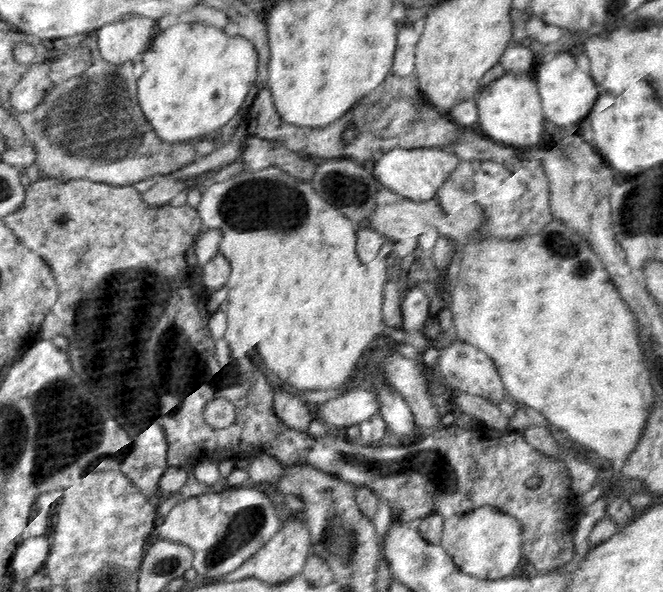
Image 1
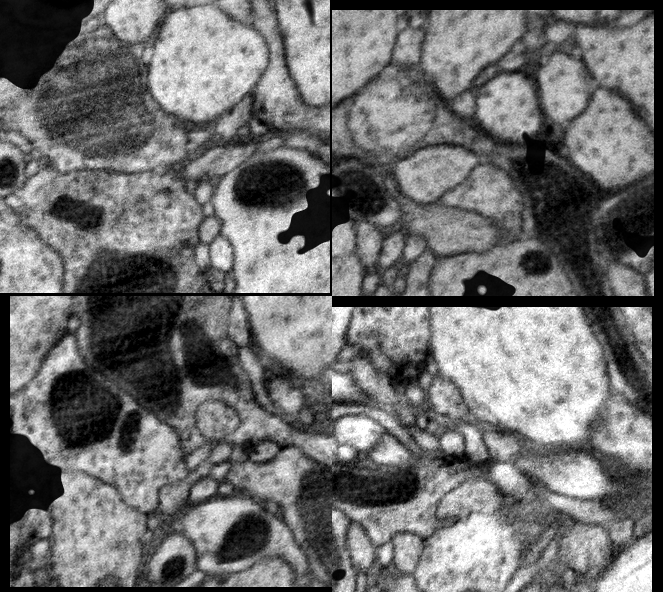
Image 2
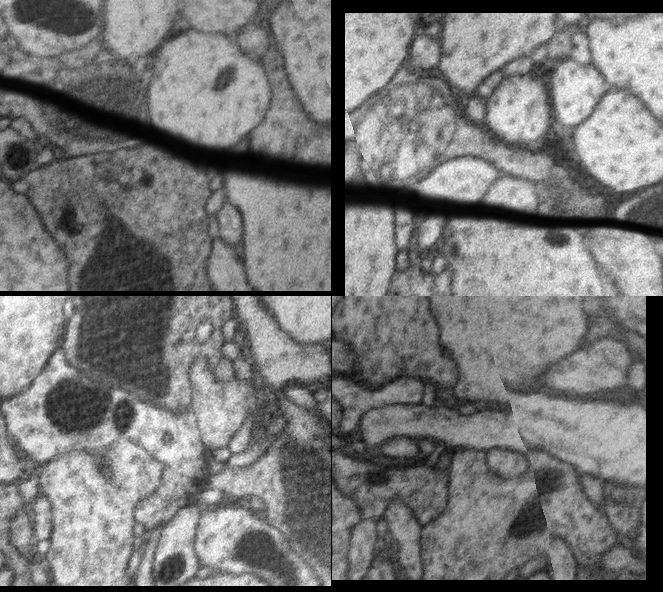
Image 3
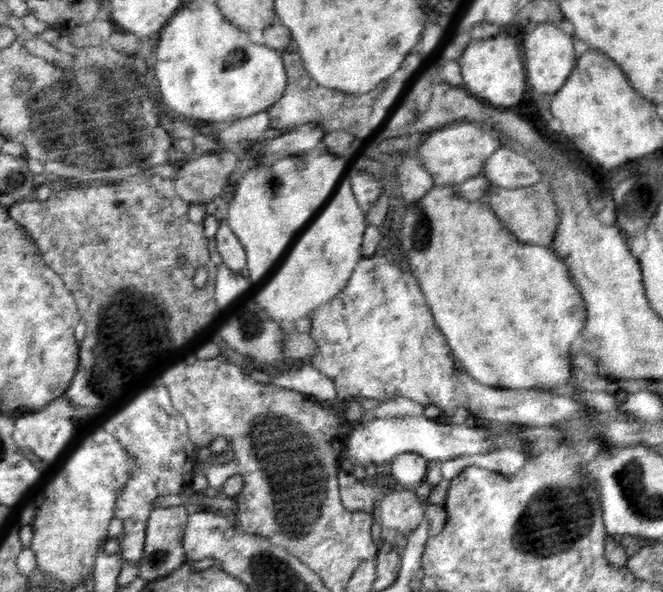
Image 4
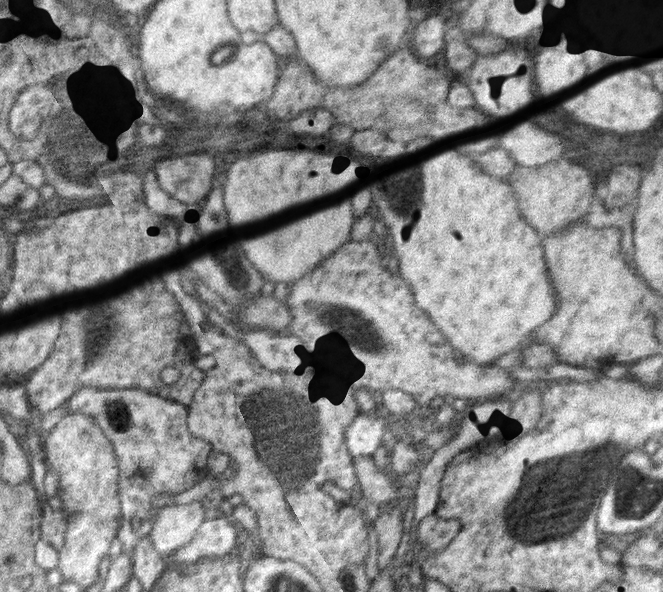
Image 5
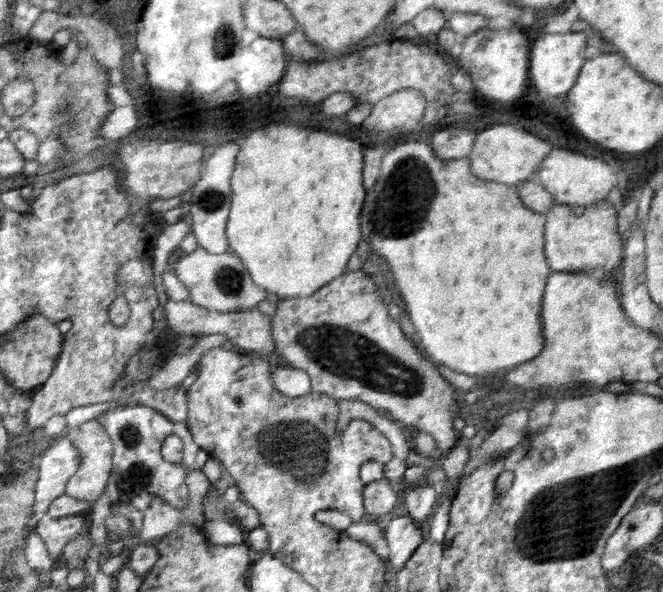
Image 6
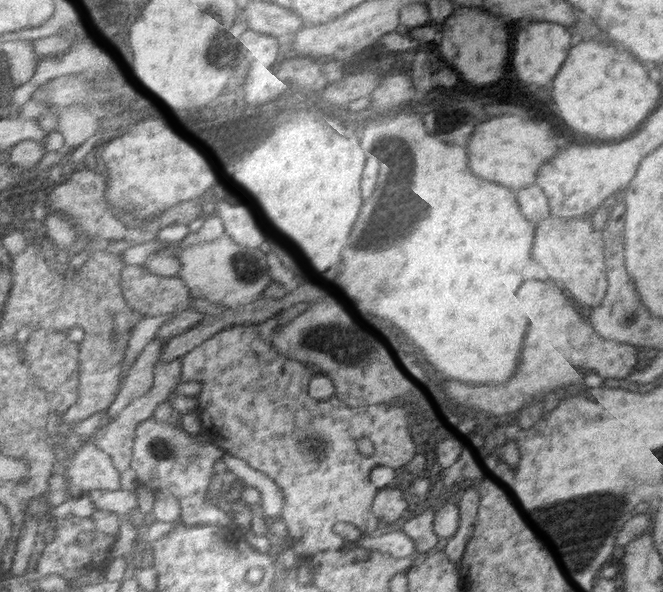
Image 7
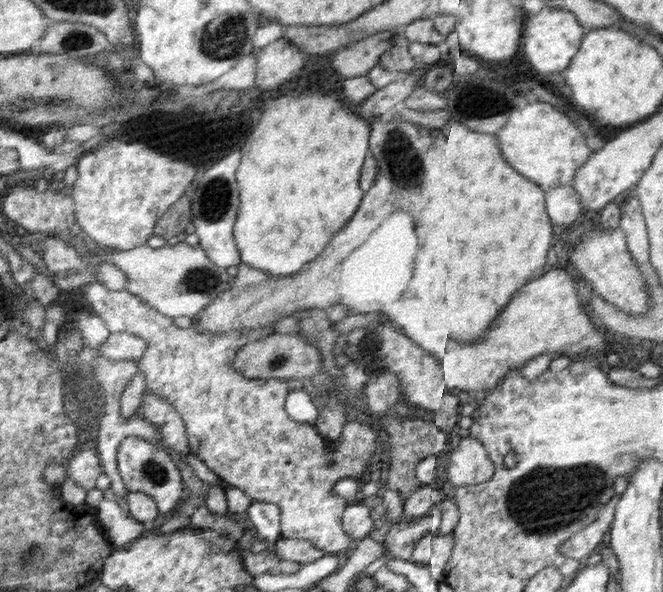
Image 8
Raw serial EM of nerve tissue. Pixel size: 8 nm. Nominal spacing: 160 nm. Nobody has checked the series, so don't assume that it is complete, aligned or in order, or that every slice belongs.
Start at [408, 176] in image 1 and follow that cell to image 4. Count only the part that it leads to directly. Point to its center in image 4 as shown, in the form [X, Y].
[451, 155]

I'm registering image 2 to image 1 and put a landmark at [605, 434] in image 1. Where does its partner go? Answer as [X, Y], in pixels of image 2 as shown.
[583, 454]

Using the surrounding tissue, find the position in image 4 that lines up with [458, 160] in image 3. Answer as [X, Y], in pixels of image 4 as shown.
[444, 124]

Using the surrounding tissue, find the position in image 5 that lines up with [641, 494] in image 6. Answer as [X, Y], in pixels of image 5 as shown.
[630, 473]

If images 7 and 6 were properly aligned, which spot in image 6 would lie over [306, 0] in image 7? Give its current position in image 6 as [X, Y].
[322, 4]

